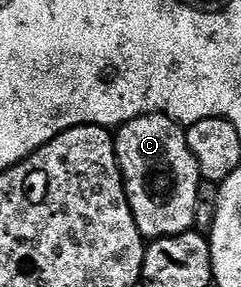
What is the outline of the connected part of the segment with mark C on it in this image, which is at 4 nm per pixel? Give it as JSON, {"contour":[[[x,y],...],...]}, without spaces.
{"contour":[[[142,114],[136,120],[117,127],[114,134],[114,151],[118,157],[122,183],[126,189],[126,199],[132,208],[136,228],[143,239],[167,238],[193,231],[197,188],[203,177],[198,171],[196,156],[192,156],[192,148],[188,148],[186,130],[163,114]]]}

